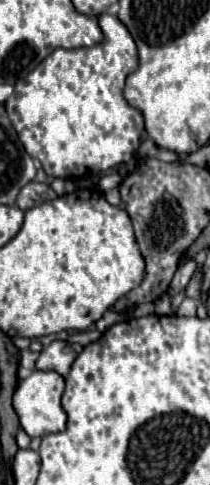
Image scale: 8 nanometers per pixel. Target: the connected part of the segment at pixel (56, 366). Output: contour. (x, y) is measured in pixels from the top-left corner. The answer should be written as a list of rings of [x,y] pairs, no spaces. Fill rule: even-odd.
[[[54,340],[48,348],[44,348],[40,352],[36,368],[38,370],[54,370],[62,376],[68,376],[74,358],[76,358],[74,344],[68,344],[64,340]]]

